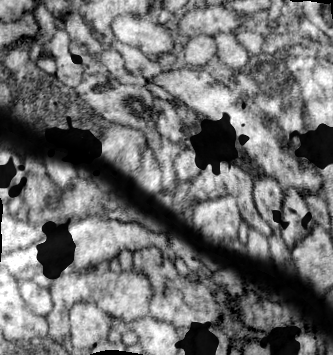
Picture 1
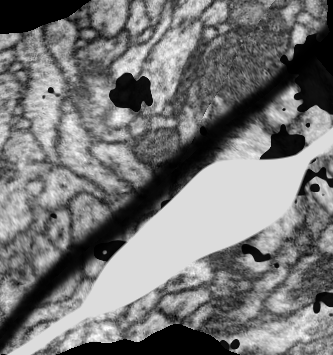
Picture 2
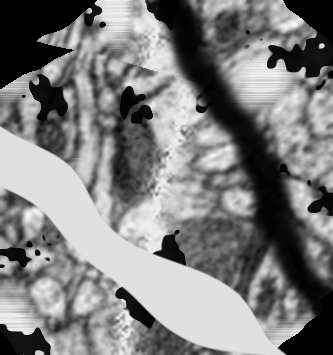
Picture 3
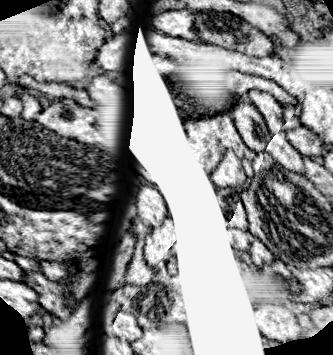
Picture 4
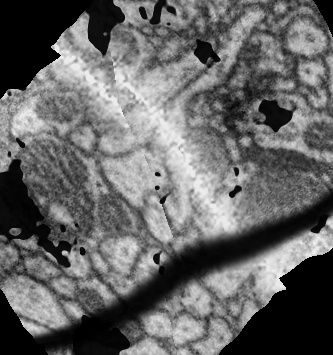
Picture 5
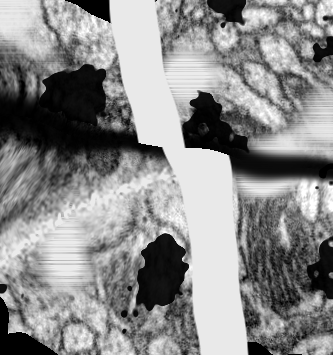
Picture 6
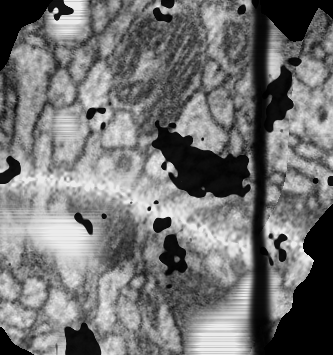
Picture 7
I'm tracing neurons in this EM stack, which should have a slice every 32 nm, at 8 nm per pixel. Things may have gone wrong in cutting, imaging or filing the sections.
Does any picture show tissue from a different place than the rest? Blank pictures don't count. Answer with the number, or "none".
none

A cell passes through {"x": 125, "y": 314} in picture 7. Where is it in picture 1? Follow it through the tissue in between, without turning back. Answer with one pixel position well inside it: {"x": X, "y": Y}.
{"x": 140, "y": 66}

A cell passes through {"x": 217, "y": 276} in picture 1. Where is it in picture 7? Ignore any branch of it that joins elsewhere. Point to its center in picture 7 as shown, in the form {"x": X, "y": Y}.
{"x": 212, "y": 77}

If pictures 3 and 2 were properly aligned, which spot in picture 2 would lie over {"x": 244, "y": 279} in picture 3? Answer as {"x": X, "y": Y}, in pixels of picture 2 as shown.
{"x": 203, "y": 47}

